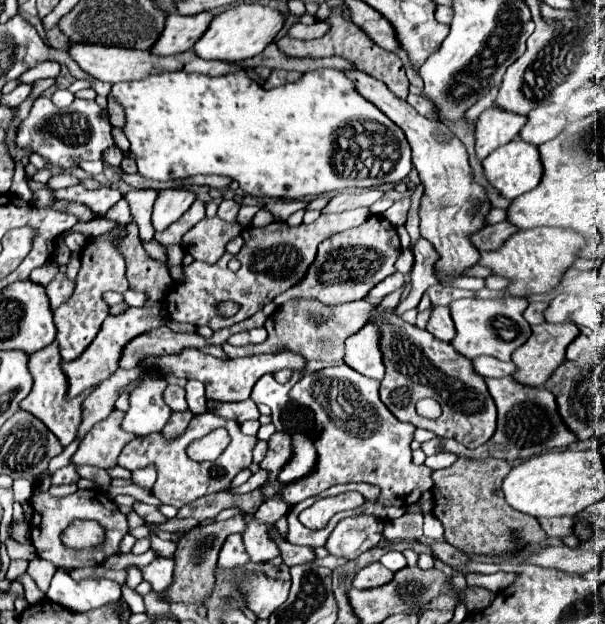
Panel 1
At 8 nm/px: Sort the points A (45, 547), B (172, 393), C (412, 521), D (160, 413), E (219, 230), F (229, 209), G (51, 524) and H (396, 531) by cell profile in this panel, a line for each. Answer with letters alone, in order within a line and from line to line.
A G
B
C H
D
E
F

